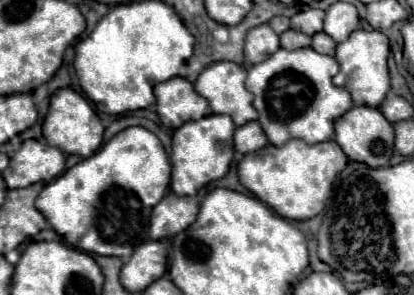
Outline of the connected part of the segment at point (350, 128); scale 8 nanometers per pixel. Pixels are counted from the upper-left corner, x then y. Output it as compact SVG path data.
M367 105L353 107L351 111L347 111L335 123L335 141L345 151L345 155L349 159L365 163L369 167L385 167L385 165L389 165L389 159L393 155L393 139L395 139L393 125L375 107L367 107Z

